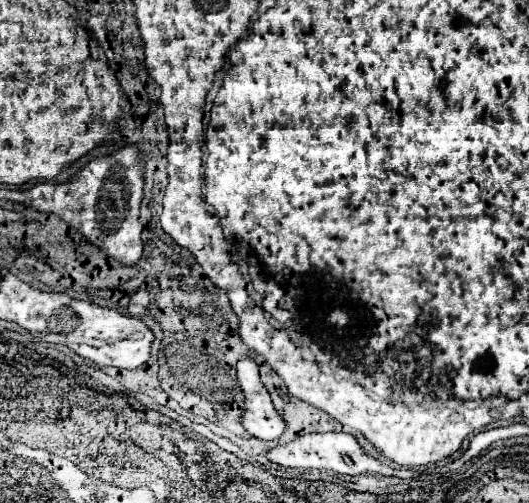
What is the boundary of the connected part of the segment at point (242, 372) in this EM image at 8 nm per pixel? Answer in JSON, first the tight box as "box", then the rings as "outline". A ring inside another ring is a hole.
{"box":[237,358,287,440],"outline":[[[253,358],[237,362],[237,378],[241,382],[245,404],[243,404],[243,426],[249,434],[261,440],[277,440],[285,434],[287,424],[271,402],[263,382],[259,380],[259,364]]]}

